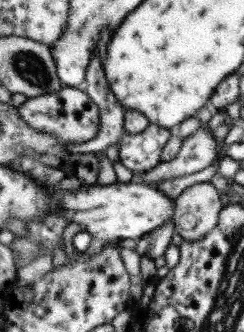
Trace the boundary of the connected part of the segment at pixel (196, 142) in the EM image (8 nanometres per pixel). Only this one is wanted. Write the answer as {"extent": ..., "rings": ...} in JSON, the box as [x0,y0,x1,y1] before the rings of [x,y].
{"extent":[142,124,219,185],"rings":[[[206,124],[201,125],[194,134],[182,139],[182,144],[174,158],[158,163],[142,175],[142,183],[154,185],[162,180],[172,180],[178,176],[188,176],[206,168],[219,156],[216,140]]]}

